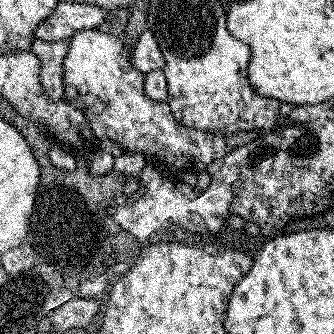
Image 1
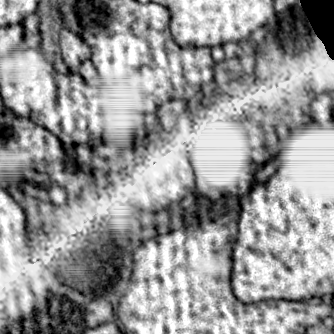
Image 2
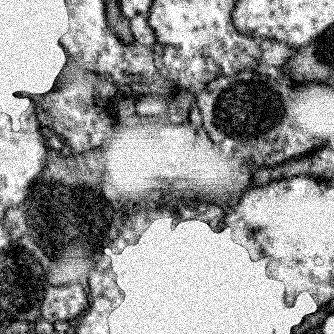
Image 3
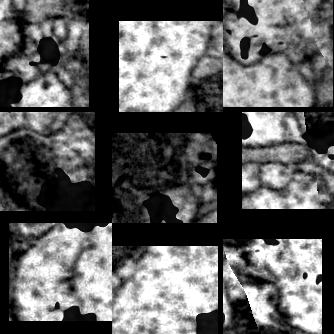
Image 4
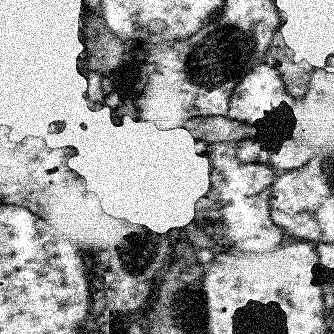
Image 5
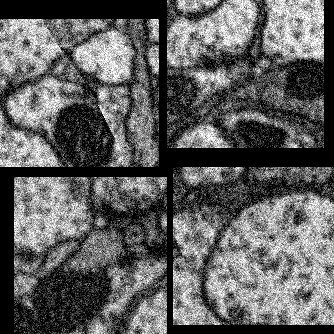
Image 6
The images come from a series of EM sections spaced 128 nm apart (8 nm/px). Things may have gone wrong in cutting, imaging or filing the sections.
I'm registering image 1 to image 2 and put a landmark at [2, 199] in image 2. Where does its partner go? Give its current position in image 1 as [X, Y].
[33, 163]

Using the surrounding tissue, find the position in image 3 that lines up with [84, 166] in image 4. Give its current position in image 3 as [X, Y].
[257, 171]

